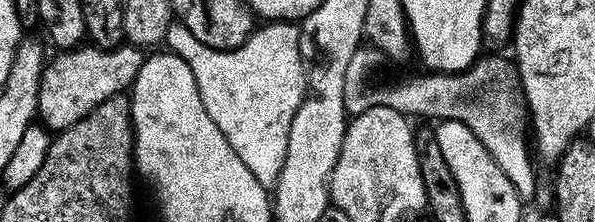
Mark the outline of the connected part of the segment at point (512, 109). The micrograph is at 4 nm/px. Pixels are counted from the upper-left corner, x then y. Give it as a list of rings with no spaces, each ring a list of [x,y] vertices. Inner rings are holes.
[[[361,45],[353,53],[352,59],[348,61],[348,68],[344,77],[344,105],[347,116],[358,116],[372,107],[391,107],[392,110],[400,111],[407,117],[418,115],[435,121],[453,120],[465,123],[474,135],[485,145],[485,149],[492,155],[496,164],[504,171],[516,187],[517,193],[523,202],[531,202],[537,196],[538,183],[536,183],[536,173],[534,165],[521,131],[525,126],[526,119],[521,104],[515,91],[518,87],[517,72],[513,64],[502,55],[486,55],[477,59],[467,70],[454,74],[423,73],[424,75],[414,75],[404,77],[394,85],[384,85],[382,87],[366,87],[366,77],[374,69],[378,68],[386,56],[378,48],[371,45]],[[471,95],[478,97],[477,103],[471,103]]]

